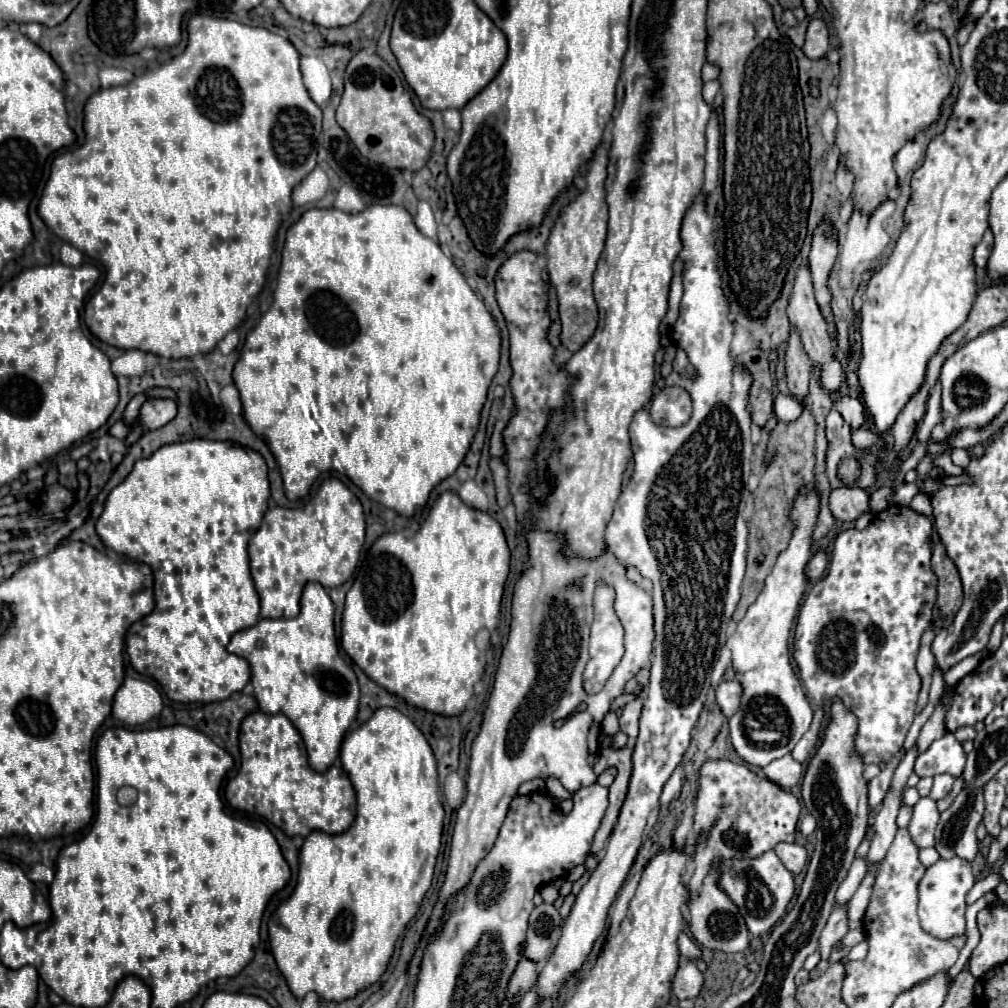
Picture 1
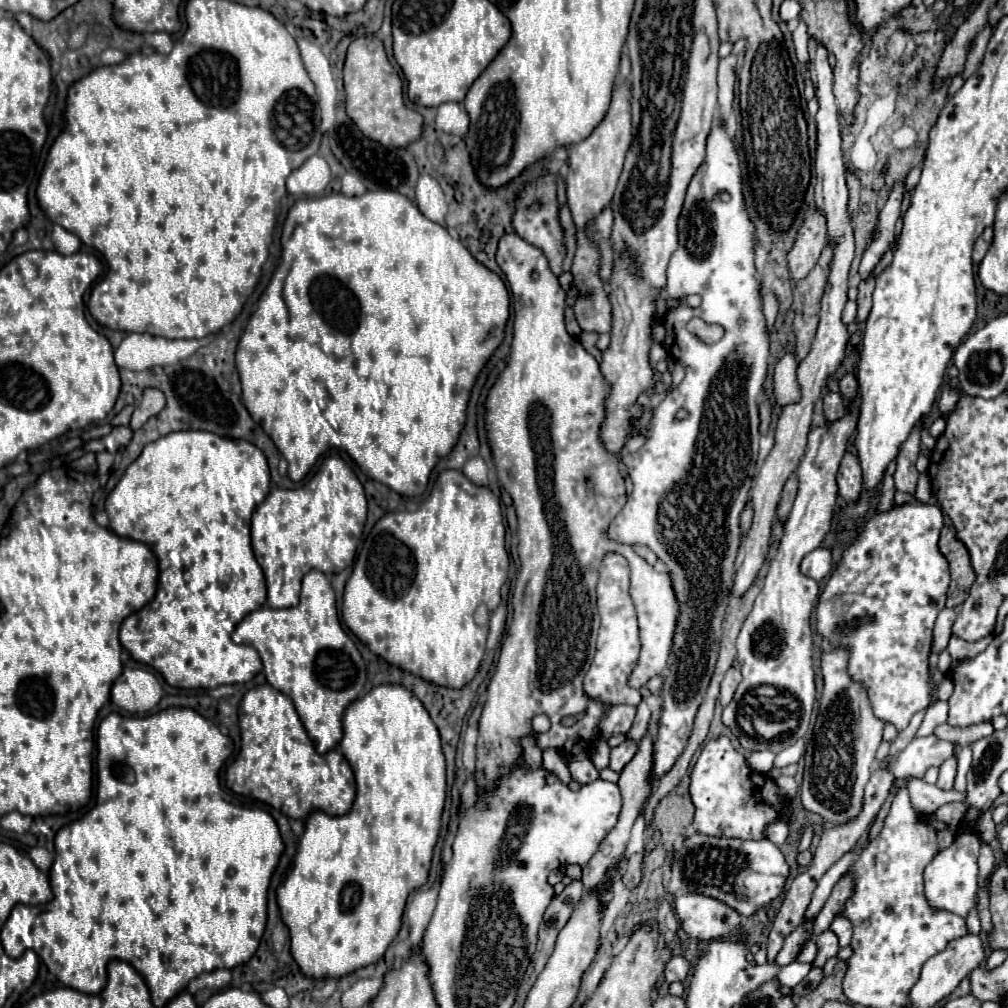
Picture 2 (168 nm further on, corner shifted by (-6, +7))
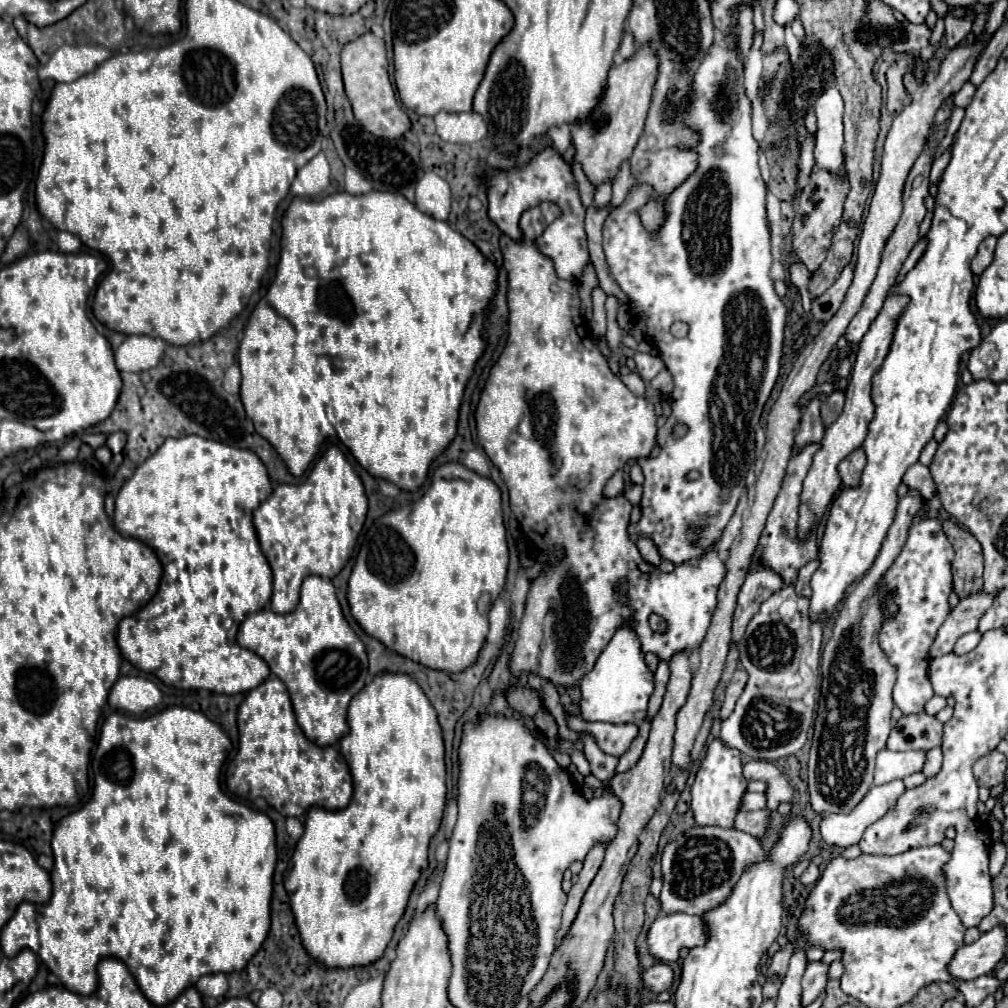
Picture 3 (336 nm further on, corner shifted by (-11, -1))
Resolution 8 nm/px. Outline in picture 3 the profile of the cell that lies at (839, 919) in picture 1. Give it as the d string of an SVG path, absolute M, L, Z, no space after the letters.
M823 961L809 963L803 975L803 1005L809 1005L811 1001L815 1001L815 997L825 989L827 971L829 971L829 965Z

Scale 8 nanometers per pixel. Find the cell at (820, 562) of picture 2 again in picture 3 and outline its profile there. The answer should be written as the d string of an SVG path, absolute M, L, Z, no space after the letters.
M813 559L811 563L807 563L807 565L803 565L803 567L799 569L799 575L797 575L797 581L795 581L795 591L797 591L799 595L803 595L803 597L809 597L809 595L811 595L811 585L809 585L809 581L811 581L811 575L815 573L817 567L819 567L819 559Z

